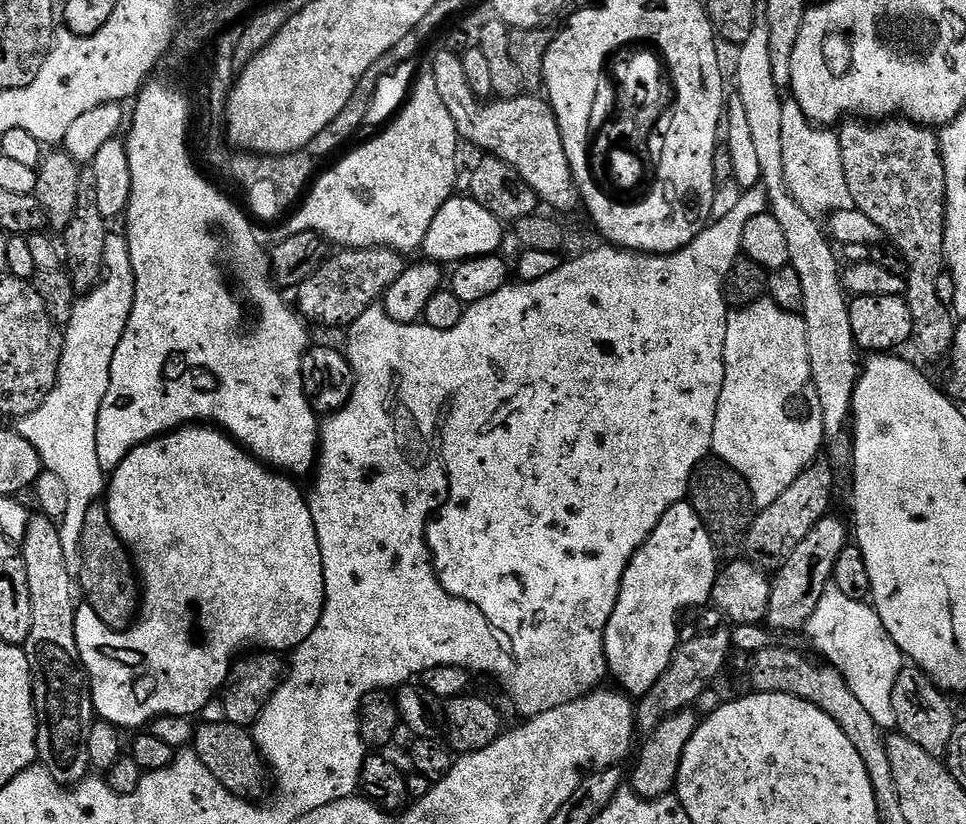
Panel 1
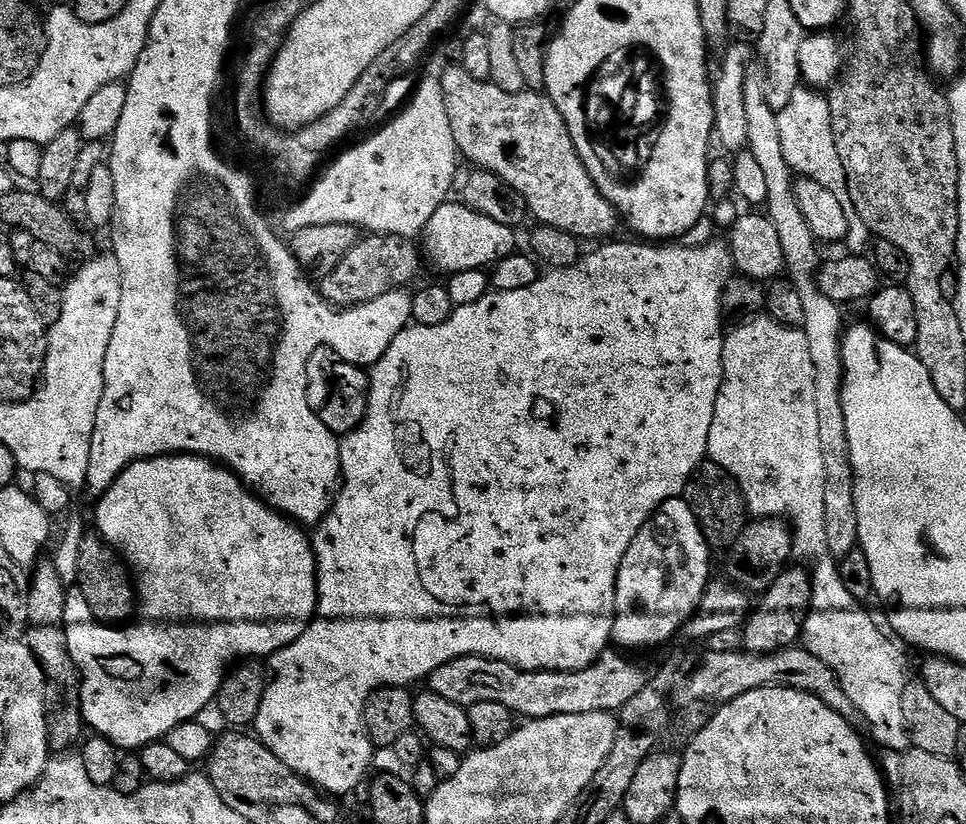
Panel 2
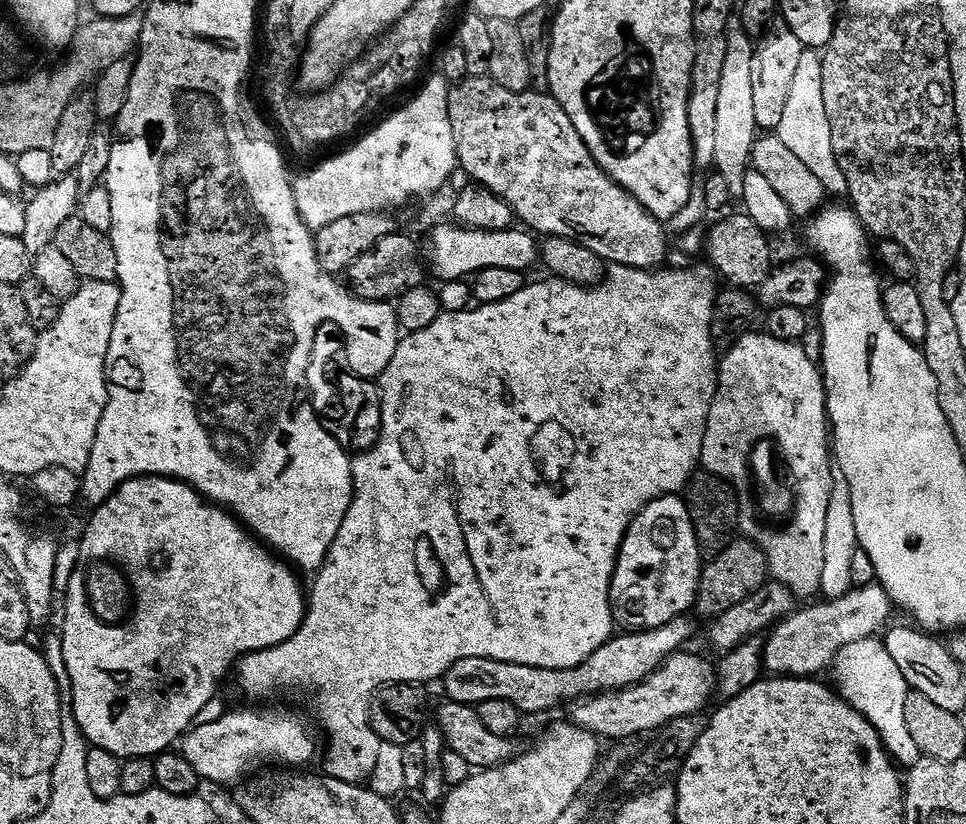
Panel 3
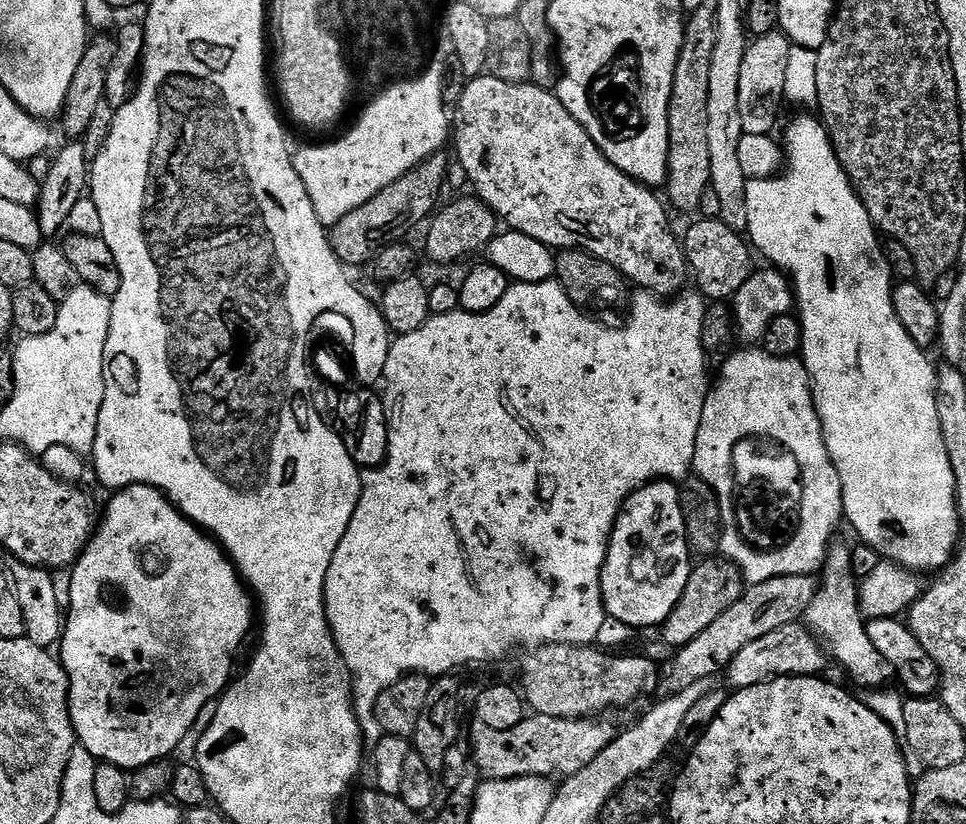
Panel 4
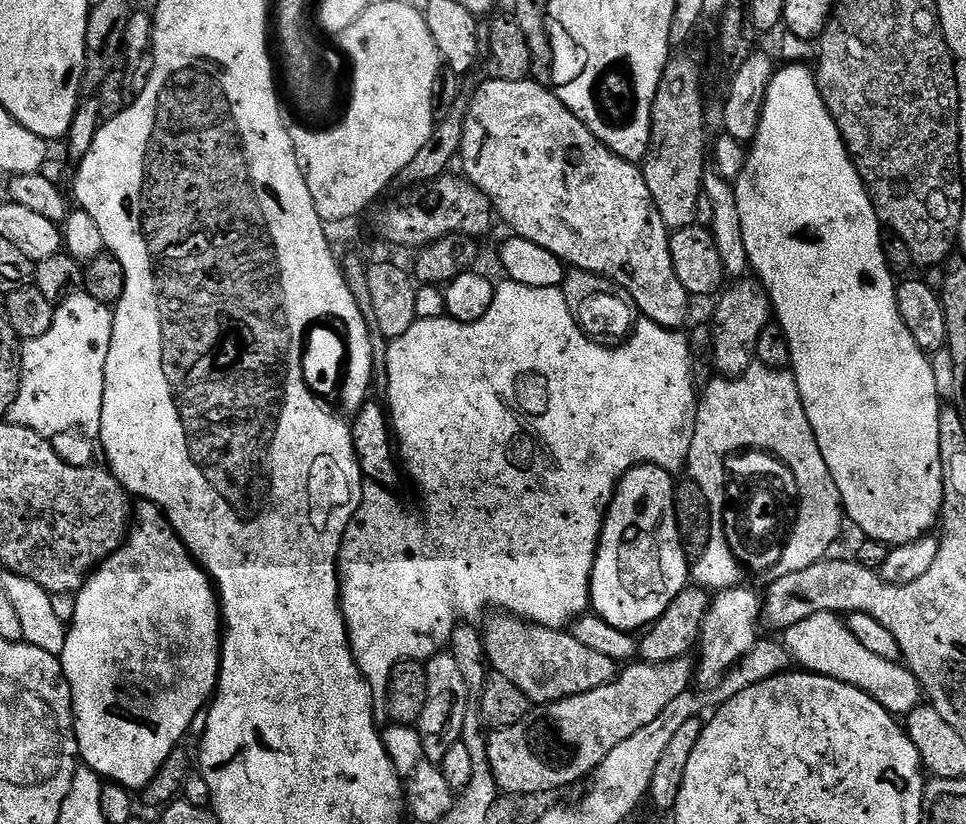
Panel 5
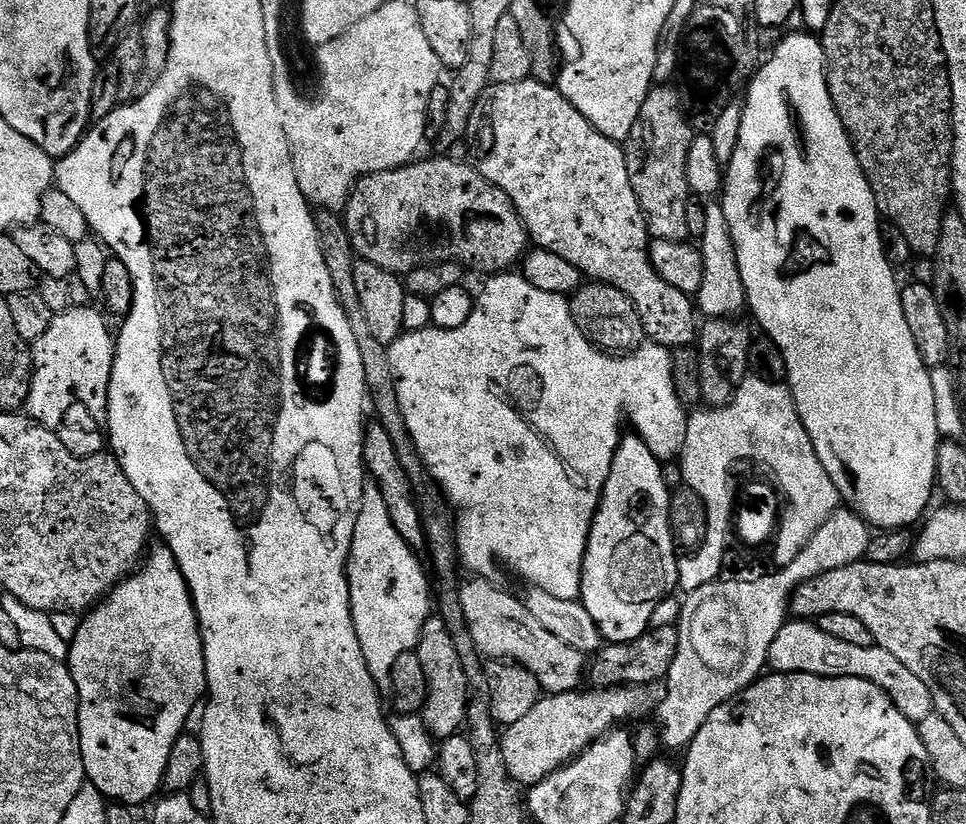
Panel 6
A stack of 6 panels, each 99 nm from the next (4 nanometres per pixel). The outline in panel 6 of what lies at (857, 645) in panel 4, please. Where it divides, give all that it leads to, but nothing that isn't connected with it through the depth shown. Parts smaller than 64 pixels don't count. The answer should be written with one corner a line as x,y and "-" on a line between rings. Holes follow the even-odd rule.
796,618
785,623
774,646
770,646
768,663
771,671
776,674
797,672
811,676
829,676
832,680
862,678
883,690
892,699
894,706
902,710
905,718
917,726
934,715
930,690
926,690
926,685
914,674
910,674
910,670
906,670
906,666
902,666
902,662
898,662
894,654
875,646
863,648
838,642
838,638
830,638
830,634
823,632
816,622

